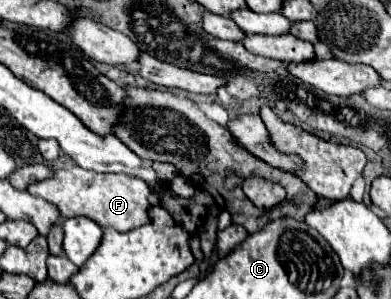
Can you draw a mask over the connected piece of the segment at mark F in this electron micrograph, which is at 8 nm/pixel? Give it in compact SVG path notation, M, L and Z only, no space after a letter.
M72 166L68 170L54 170L54 176L34 182L28 188L30 194L40 196L54 204L60 210L62 218L70 216L88 216L102 228L116 228L118 232L128 232L146 224L148 218L148 196L150 188L142 178L128 174L100 174L92 170L84 170L80 166Z

